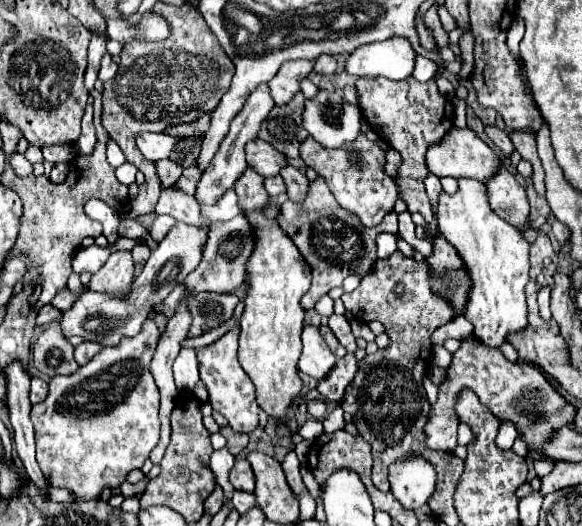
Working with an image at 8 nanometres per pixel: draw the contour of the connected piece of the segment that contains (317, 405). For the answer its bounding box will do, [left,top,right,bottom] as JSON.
[306,399,326,419]

